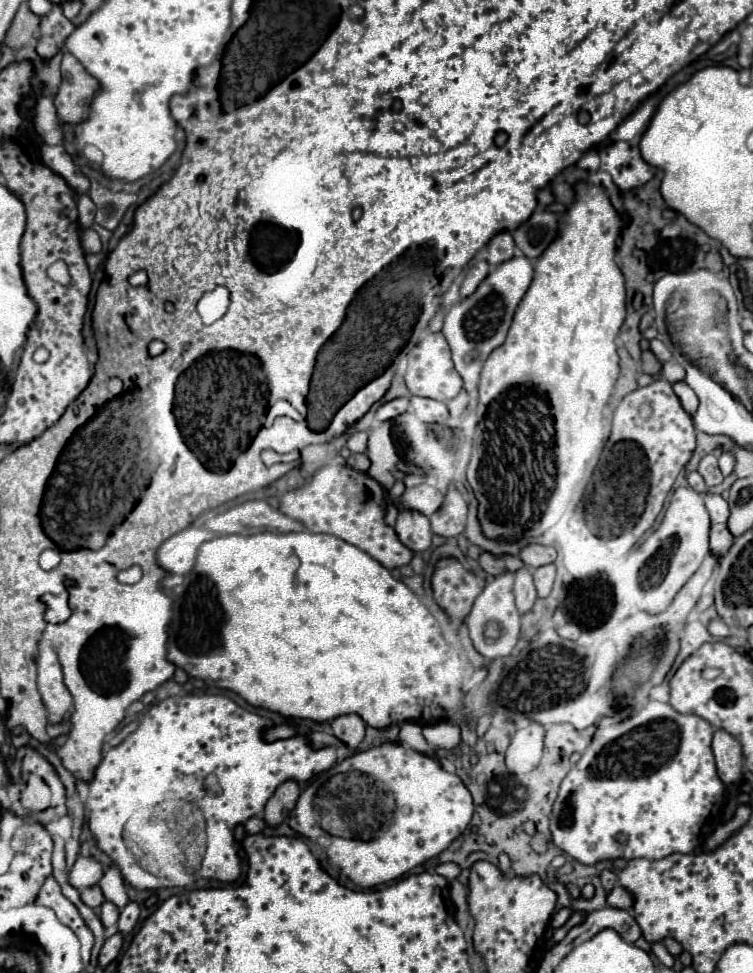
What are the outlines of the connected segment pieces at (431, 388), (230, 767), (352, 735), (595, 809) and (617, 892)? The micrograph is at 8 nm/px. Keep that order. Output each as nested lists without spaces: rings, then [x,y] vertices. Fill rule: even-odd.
[[[441,332],[427,334],[409,352],[409,366],[407,366],[407,372],[405,372],[405,382],[407,382],[407,388],[409,388],[411,394],[433,398],[433,400],[439,400],[439,402],[449,402],[451,398],[455,398],[459,394],[459,390],[463,388],[463,380],[453,366],[449,344],[445,342],[445,336]]]
[[[221,694],[169,696],[155,702],[141,718],[139,728],[103,756],[89,782],[85,804],[91,812],[89,830],[97,848],[111,856],[129,886],[137,890],[185,888],[198,878],[233,882],[239,876],[241,866],[235,850],[235,826],[253,816],[263,816],[265,802],[281,782],[289,778],[307,782],[311,776],[329,770],[337,762],[335,748],[313,748],[307,734],[265,742],[263,732],[271,726],[271,720],[237,706],[231,698]]]
[[[345,714],[331,722],[331,728],[339,740],[343,740],[349,748],[357,748],[365,736],[365,722],[357,714]]]
[[[649,702],[645,708],[635,712],[631,718],[625,718],[625,722],[613,722],[611,726],[601,728],[597,732],[597,736],[593,738],[593,742],[589,744],[589,748],[585,750],[585,754],[581,756],[581,760],[571,768],[571,772],[561,782],[559,796],[553,804],[551,826],[549,826],[553,844],[557,848],[561,848],[563,852],[567,852],[569,856],[573,856],[577,862],[587,864],[587,866],[603,862],[603,860],[617,860],[617,858],[659,860],[659,858],[665,858],[669,854],[675,854],[675,852],[679,852],[679,854],[693,852],[721,822],[719,816],[721,816],[721,804],[725,798],[725,784],[717,776],[717,768],[715,768],[715,756],[711,750],[713,734],[715,734],[715,728],[707,720],[703,720],[695,714],[681,714],[671,704],[665,704],[665,702]]]
[[[615,886],[613,892],[607,896],[607,902],[613,906],[613,908],[621,908],[621,910],[631,910],[633,904],[635,904],[635,898],[629,890],[625,890],[623,886]]]

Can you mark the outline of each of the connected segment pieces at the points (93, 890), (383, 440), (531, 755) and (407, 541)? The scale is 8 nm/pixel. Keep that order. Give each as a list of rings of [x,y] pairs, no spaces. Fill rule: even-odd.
[[[91,886],[91,888],[81,890],[81,900],[83,900],[83,904],[87,904],[87,906],[93,908],[93,910],[97,910],[97,908],[105,902],[99,886]]]
[[[383,422],[379,428],[371,430],[369,444],[367,444],[367,456],[371,460],[371,472],[373,470],[393,470],[399,462],[399,456],[395,452],[393,440],[391,440],[391,422]]]
[[[537,722],[515,732],[505,754],[505,764],[511,774],[531,772],[539,764],[543,752],[543,736],[545,728]]]
[[[401,510],[397,516],[395,532],[401,542],[415,552],[423,552],[431,546],[431,526],[429,518],[417,510]]]

